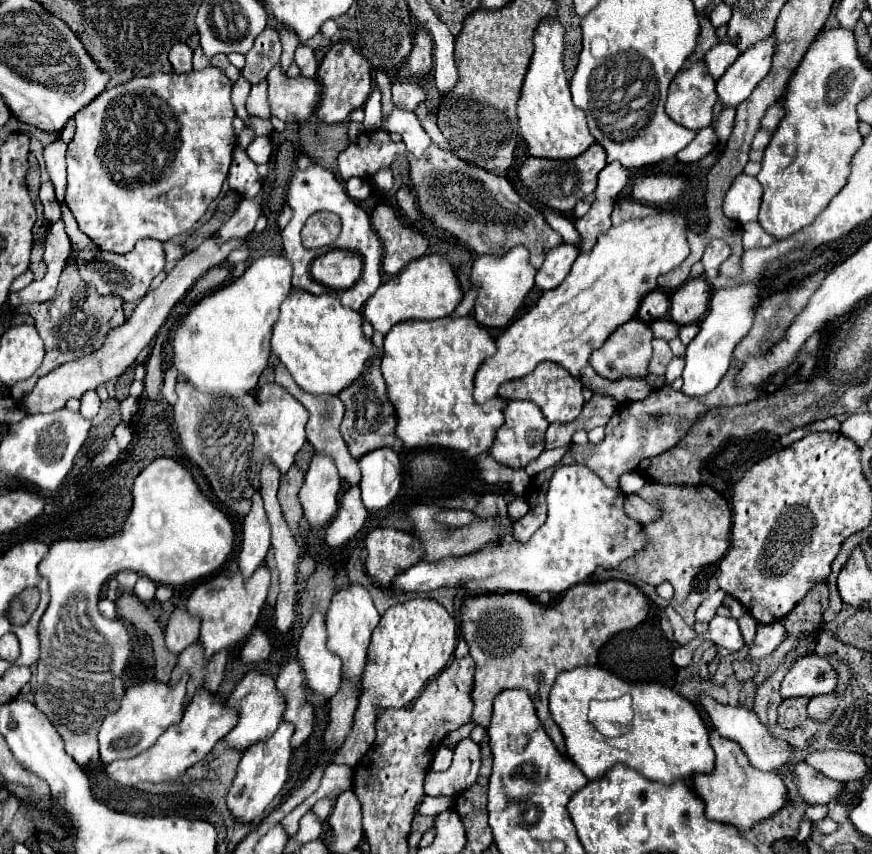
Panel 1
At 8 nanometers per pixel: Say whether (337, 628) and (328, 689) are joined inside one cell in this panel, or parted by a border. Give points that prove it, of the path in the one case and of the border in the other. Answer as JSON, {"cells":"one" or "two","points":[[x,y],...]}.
{"cells":"two","points":[[325,613],[327,628],[327,647],[330,652],[333,652],[333,655],[338,655],[341,658],[342,678],[345,681]]}

